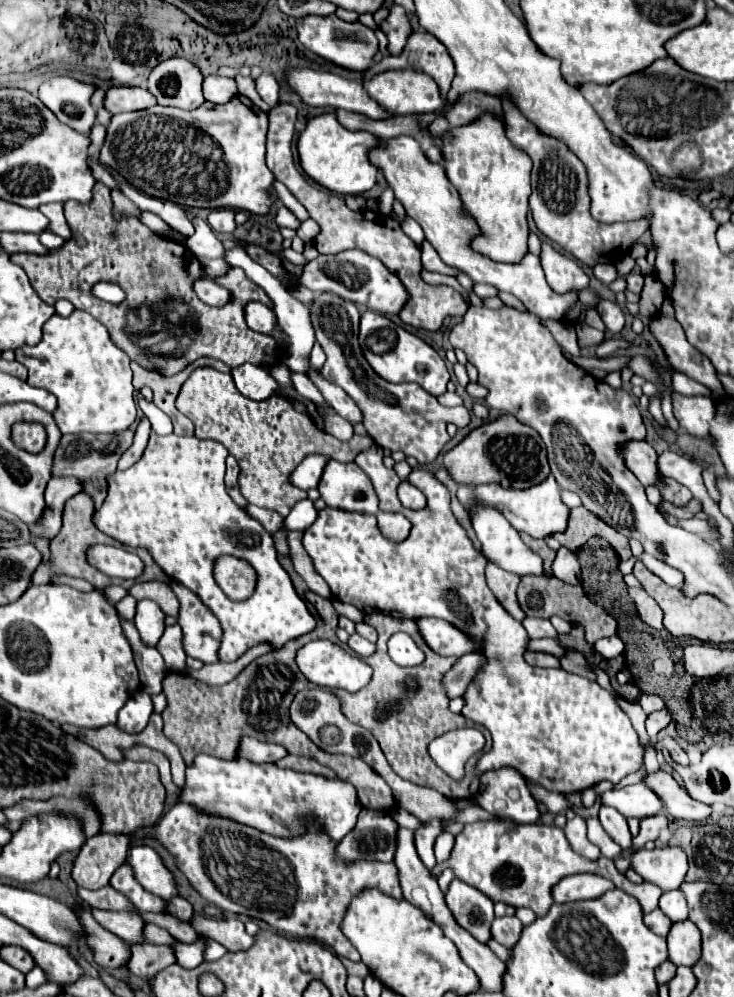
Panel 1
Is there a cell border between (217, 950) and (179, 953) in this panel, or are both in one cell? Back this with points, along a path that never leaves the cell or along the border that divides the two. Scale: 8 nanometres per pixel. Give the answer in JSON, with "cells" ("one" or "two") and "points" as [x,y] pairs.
{"cells":"two","points":[[199,938],[203,940],[205,944],[203,950],[203,962]]}

